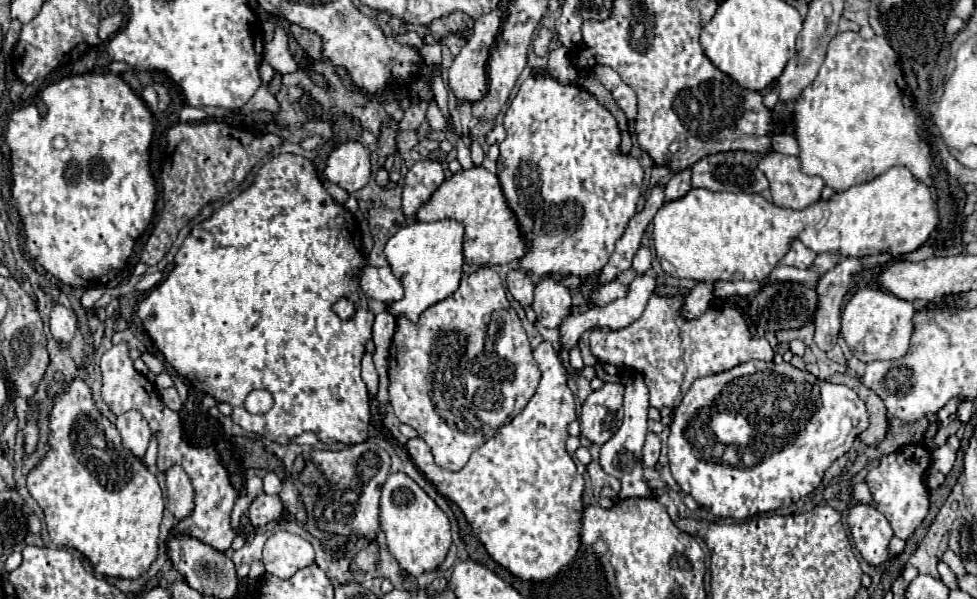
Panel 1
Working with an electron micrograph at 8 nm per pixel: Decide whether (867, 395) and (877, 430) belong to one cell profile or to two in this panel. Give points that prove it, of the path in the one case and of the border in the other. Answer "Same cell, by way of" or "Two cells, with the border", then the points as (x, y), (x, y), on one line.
Same cell, by way of (877, 413)

